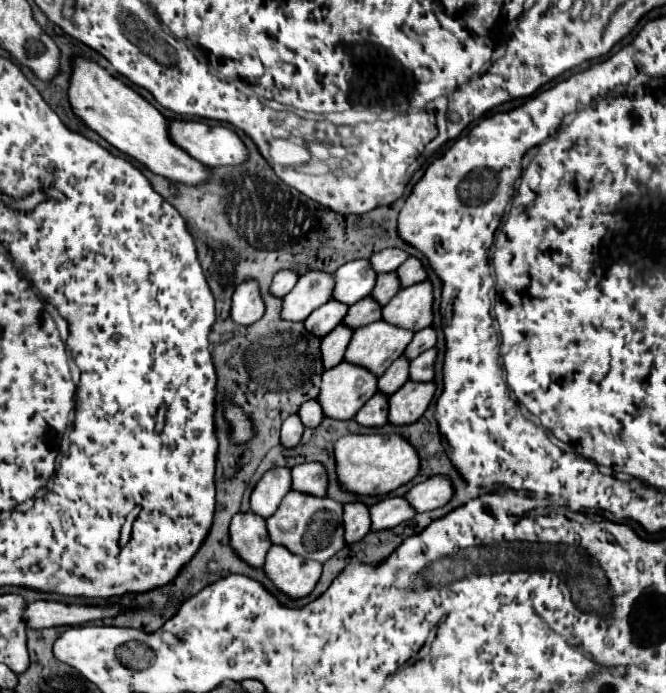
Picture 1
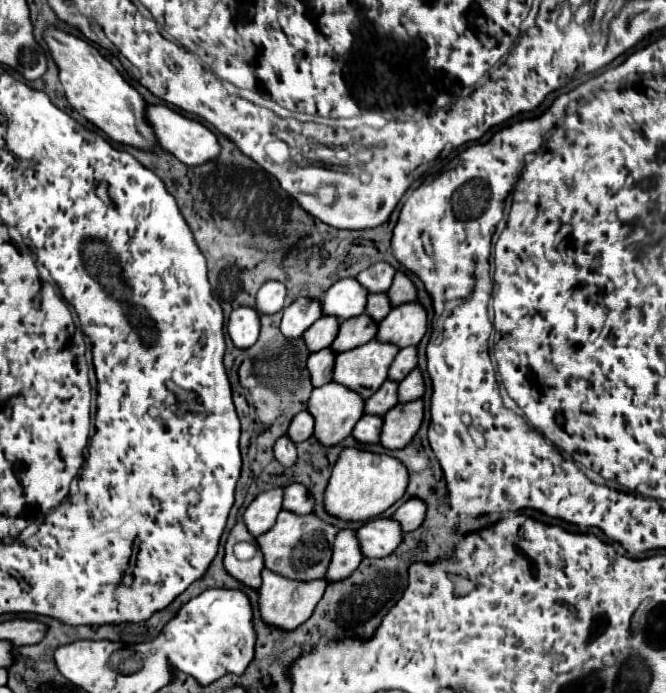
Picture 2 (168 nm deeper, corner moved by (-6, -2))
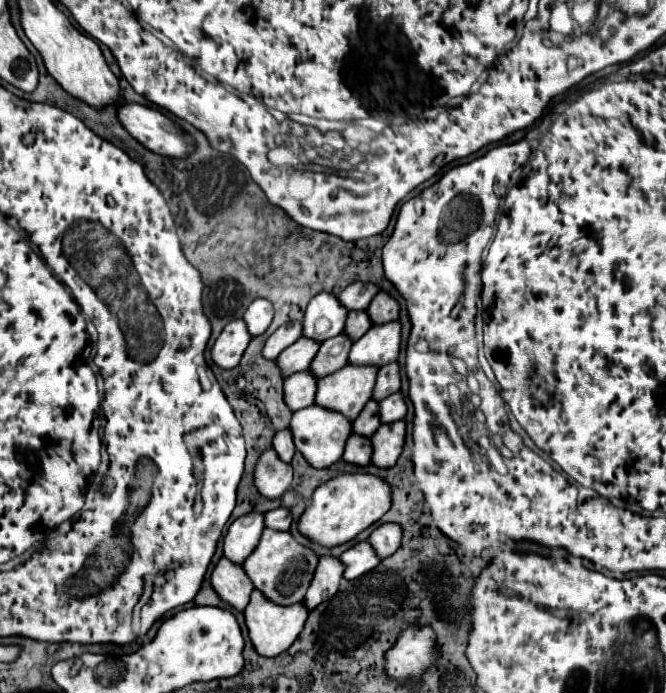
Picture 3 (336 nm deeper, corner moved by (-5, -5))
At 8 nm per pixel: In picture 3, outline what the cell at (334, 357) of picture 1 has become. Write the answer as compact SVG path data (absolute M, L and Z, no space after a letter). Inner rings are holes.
M310 371L294 373L292 377L288 377L288 381L284 381L284 401L288 401L288 409L292 409L292 413L312 405L314 395L316 379Z

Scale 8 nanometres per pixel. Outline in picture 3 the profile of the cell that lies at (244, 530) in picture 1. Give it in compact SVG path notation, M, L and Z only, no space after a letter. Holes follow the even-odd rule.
M224 557L212 571L210 583L212 583L214 591L218 593L218 597L224 599L226 603L230 603L236 611L242 611L248 605L248 597L254 589L250 585L250 579L246 577L244 569L240 565L230 563Z

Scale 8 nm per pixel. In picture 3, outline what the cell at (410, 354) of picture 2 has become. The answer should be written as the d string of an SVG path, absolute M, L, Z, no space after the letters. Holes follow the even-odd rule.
M388 363L388 365L380 367L372 399L380 403L384 397L396 393L398 389L400 389L400 367L398 367L398 363Z

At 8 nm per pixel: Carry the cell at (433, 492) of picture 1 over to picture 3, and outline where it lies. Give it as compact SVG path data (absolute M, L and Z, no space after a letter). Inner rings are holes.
M390 523L380 525L368 537L368 543L372 545L372 549L376 549L376 553L378 553L380 559L390 557L400 547L400 541L402 541L402 529L396 523L392 523L392 525Z

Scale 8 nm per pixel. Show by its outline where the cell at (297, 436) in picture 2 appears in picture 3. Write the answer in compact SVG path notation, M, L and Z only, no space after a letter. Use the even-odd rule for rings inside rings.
M288 429L284 431L278 431L272 439L272 449L276 451L276 455L284 461L284 463L290 463L290 459L294 457L296 449L294 449L294 441L292 441L292 435Z

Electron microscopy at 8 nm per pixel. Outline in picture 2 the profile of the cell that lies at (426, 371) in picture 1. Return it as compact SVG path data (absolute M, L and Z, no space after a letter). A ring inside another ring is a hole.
M419 368L411 370L399 384L399 402L411 402L425 394L425 380Z

